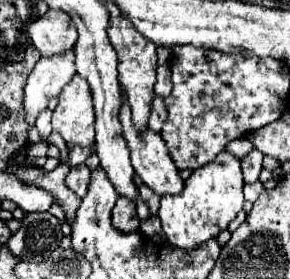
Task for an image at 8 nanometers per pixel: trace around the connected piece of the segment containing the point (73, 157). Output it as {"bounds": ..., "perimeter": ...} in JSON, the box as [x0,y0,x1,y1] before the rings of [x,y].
{"bounds":[68,147,94,167],"perimeter":[[[68,147],[68,165],[76,167],[80,163],[86,161],[86,157],[90,157],[94,153],[94,149],[84,149],[84,147]]]}

